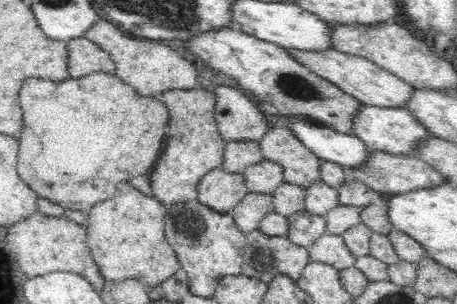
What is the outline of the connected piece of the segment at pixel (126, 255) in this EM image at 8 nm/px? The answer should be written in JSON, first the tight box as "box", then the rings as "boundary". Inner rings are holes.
{"box":[87,182,181,287],"boundary":[[[122,182],[114,198],[95,204],[87,212],[87,245],[98,265],[103,281],[135,278],[146,287],[161,284],[181,269],[177,254],[168,244],[164,232],[164,218],[169,205],[156,197],[144,196],[130,183]]]}

